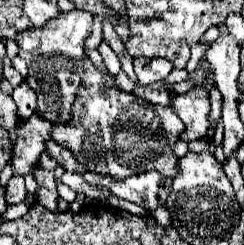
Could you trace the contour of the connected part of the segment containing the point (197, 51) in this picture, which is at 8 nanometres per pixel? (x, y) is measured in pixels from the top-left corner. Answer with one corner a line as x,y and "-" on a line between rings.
195,44
193,48
191,48
191,58
189,58
189,62
187,62
187,72
193,72
195,68
197,68
197,64
199,64
199,60
207,54
207,48
209,48
211,44

